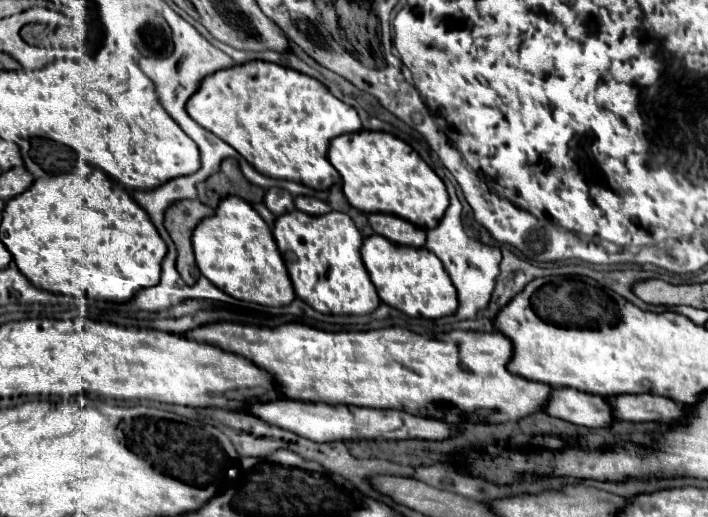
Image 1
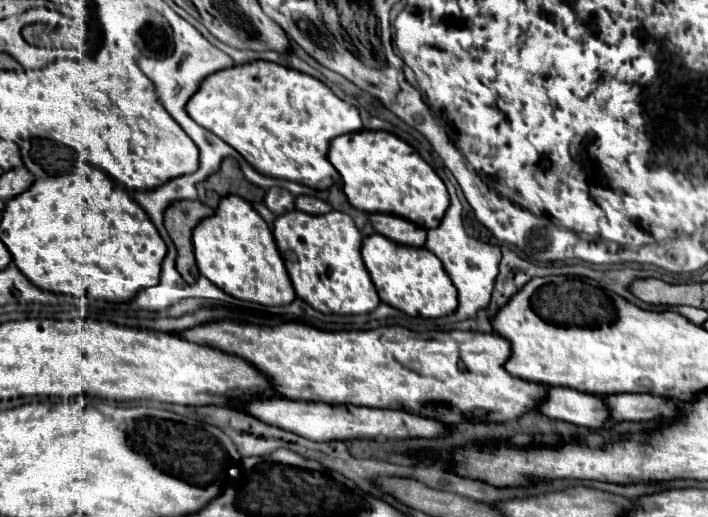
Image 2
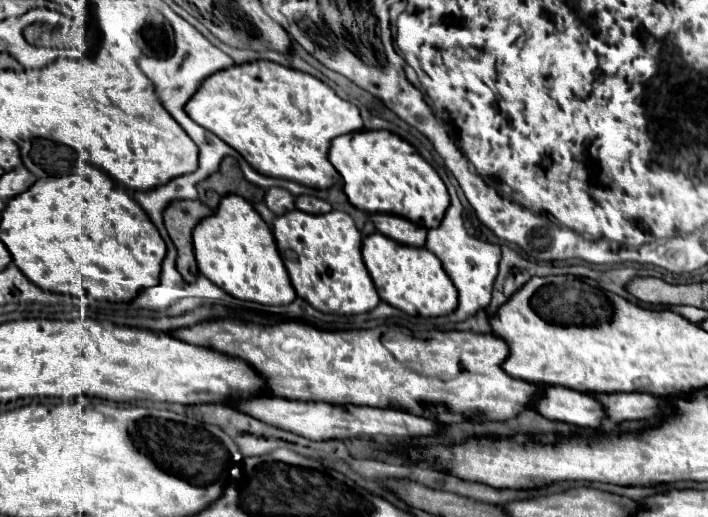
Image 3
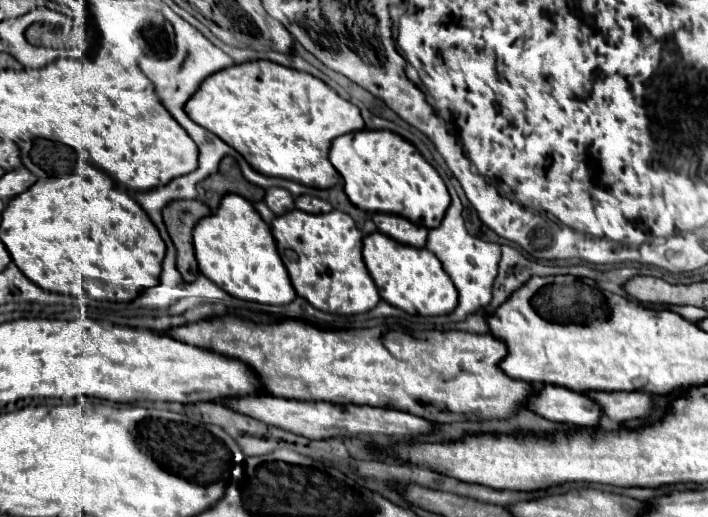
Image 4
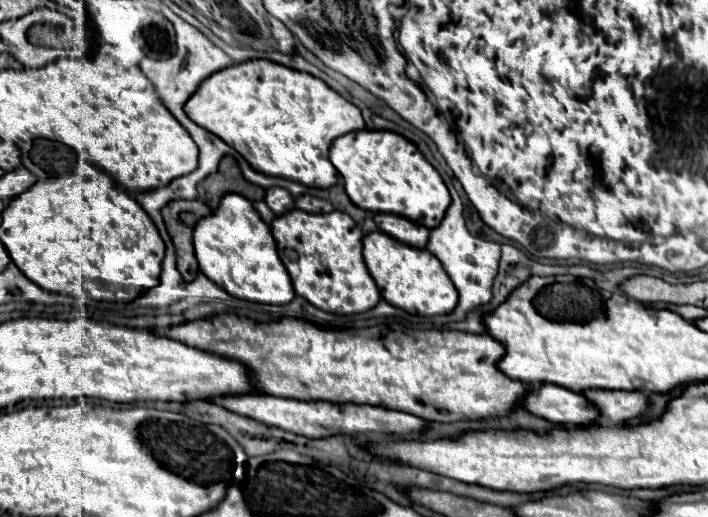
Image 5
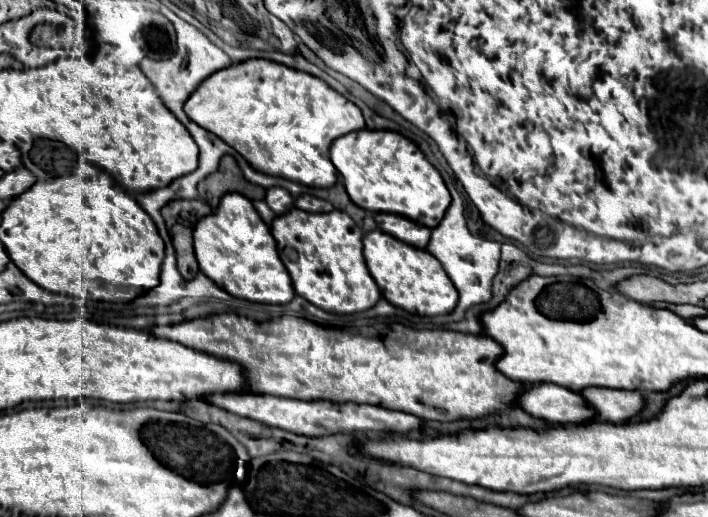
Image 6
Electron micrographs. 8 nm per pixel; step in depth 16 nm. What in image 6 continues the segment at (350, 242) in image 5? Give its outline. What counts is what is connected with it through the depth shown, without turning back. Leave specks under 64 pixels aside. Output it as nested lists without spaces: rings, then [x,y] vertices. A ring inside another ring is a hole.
[[[292,208],[290,212],[276,216],[270,228],[298,296],[334,314],[362,312],[378,302],[380,290],[362,256],[364,232],[346,212],[332,210],[326,214],[310,214]]]

